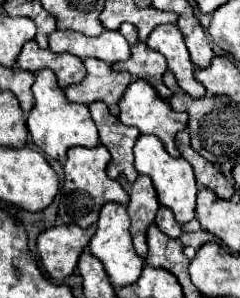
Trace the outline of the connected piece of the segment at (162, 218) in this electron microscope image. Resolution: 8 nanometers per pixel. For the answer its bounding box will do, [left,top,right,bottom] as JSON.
[155,207,181,239]

